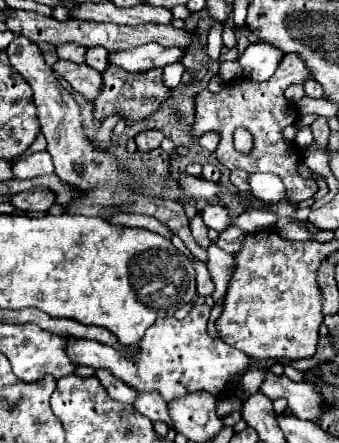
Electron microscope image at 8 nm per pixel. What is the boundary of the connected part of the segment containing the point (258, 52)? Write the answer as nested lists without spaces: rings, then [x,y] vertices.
[[[259,42],[259,44],[249,44],[245,48],[245,52],[239,56],[239,66],[243,68],[245,78],[263,82],[273,76],[281,58],[283,58],[283,50],[271,44]]]

